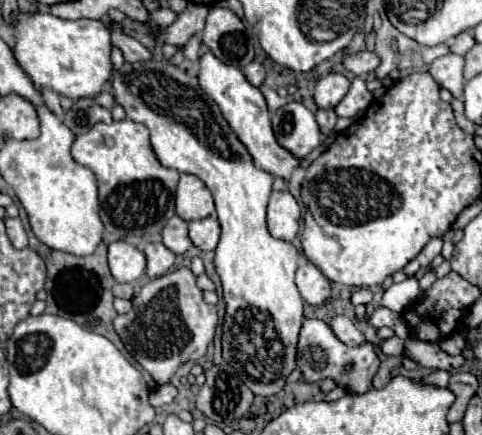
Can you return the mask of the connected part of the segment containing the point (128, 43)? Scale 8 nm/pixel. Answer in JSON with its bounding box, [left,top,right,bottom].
[112,27,152,63]

